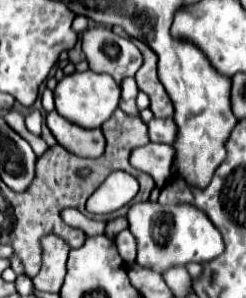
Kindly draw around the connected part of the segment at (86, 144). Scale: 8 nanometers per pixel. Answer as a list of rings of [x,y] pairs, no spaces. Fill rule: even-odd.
[[[58,111],[46,115],[46,125],[56,141],[80,157],[100,157],[104,153],[104,135],[100,129],[84,129],[70,123]]]

